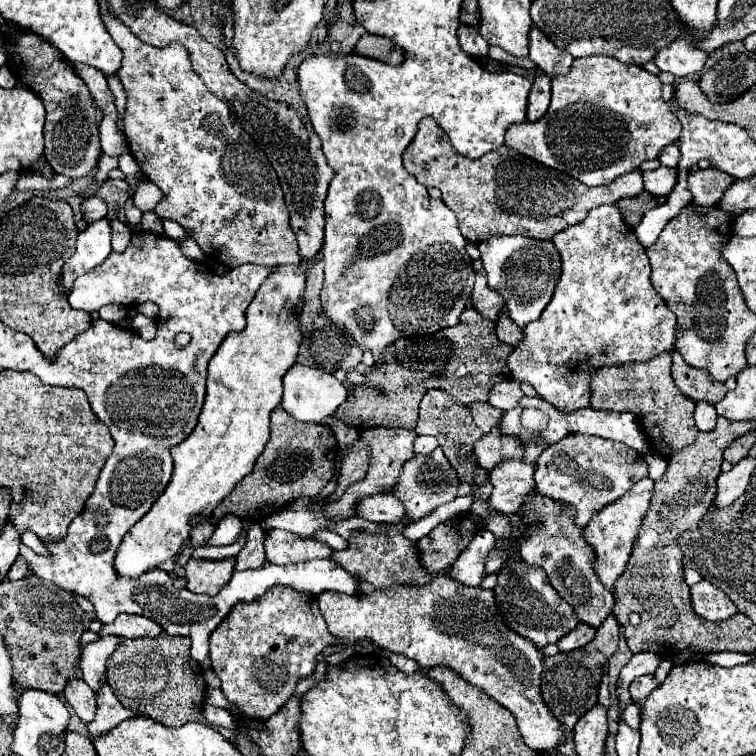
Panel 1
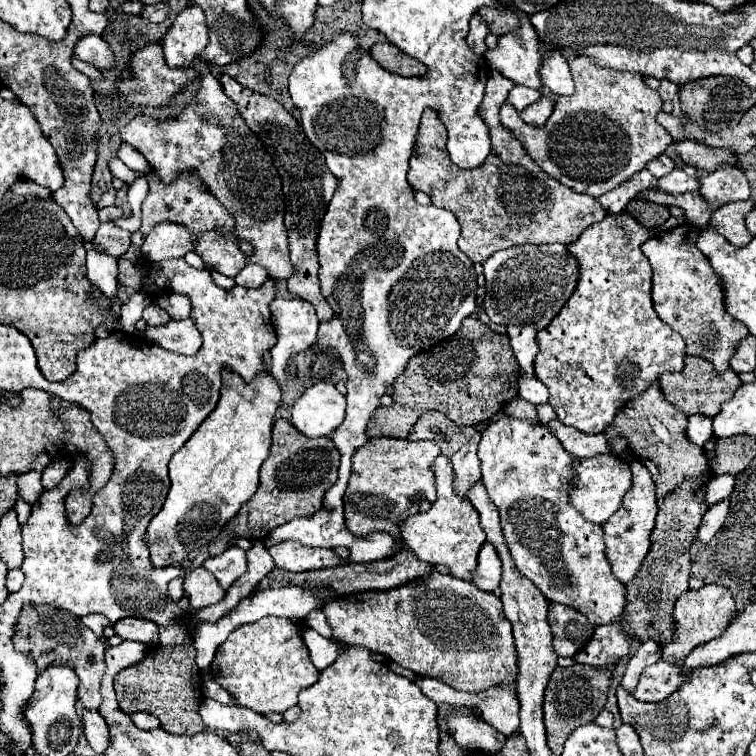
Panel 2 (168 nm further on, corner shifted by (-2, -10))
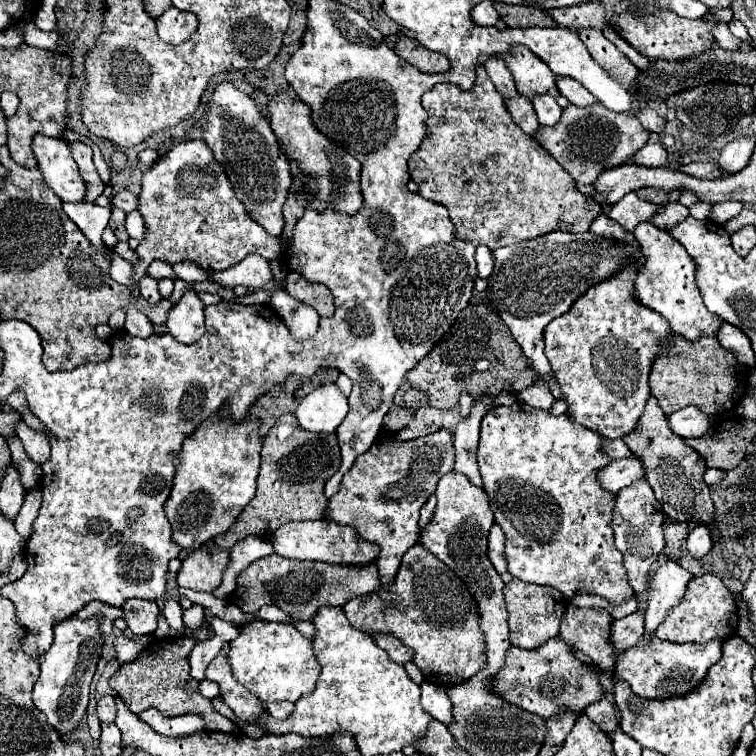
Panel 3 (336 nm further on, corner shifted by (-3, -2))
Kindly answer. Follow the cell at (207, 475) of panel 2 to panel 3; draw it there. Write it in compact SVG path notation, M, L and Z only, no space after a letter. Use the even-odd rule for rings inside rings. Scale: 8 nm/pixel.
M211 419L211 423L203 423L203 427L195 431L195 439L187 439L187 443L183 443L179 475L175 475L175 487L171 491L171 499L167 501L167 519L171 519L175 543L179 543L183 549L191 549L225 533L235 523L243 507L255 497L255 481L261 461L259 451L259 423L239 423L239 427L227 427L223 419Z

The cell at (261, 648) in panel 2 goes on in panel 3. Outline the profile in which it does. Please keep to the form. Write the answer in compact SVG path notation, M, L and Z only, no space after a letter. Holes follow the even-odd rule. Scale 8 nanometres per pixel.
M255 621L247 627L241 627L239 637L231 643L229 663L235 671L235 677L249 687L265 705L273 701L291 701L297 703L299 697L309 695L315 689L319 677L319 663L313 655L311 639L303 637L289 623L269 623Z

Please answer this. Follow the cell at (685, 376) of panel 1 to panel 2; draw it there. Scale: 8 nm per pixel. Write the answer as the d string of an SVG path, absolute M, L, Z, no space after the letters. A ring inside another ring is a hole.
M686 357L684 359L684 369L680 373L666 373L658 379L664 397L676 405L680 411L684 411L686 415L696 415L702 413L706 417L714 417L720 411L720 405L724 401L730 401L736 393L736 389L742 385L742 381L738 379L738 375L730 369L722 375L714 375L714 367L710 363L706 363L706 359L698 359L698 357Z

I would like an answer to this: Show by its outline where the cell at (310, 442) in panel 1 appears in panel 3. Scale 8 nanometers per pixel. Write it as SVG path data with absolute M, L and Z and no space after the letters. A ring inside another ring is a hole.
M293 413L281 415L263 439L255 499L243 509L235 527L231 527L227 535L219 535L215 543L223 549L231 549L237 541L251 535L267 539L279 525L289 521L323 519L327 507L323 487L337 473L339 465L341 453L335 433L309 433L299 427Z

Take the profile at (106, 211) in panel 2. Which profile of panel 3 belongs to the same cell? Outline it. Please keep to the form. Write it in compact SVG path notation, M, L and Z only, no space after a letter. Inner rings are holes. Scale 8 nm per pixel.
M119 191L119 193L113 197L113 205L119 207L119 209L123 209L125 213L131 213L131 211L137 209L139 197L137 197L135 193L131 193L131 191Z

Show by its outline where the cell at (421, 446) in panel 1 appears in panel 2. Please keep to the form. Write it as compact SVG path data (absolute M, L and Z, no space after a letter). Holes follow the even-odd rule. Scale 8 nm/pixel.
M438 455L434 459L434 475L436 475L436 487L438 487L438 499L434 501L432 509L428 513L416 513L404 521L400 521L400 537L404 545L422 561L444 565L450 569L450 575L470 581L470 573L476 567L476 557L486 541L486 535L478 523L478 511L472 507L470 501L464 501L456 495L452 481L454 471L448 457Z

